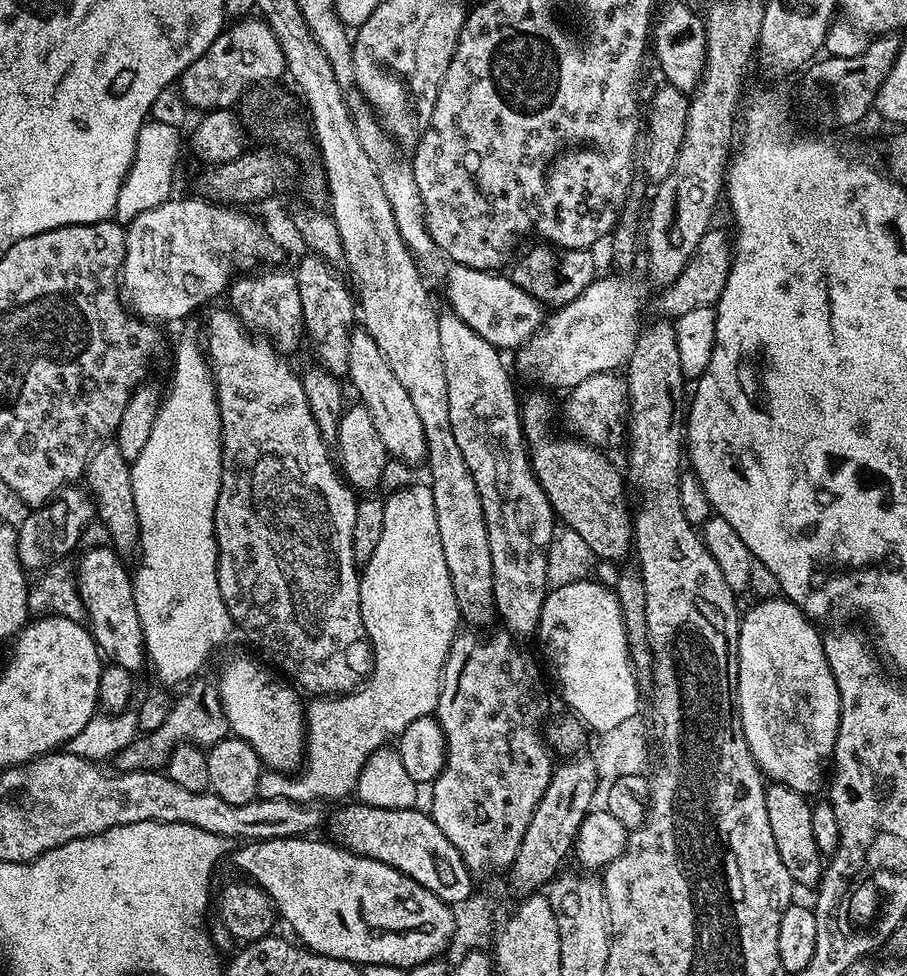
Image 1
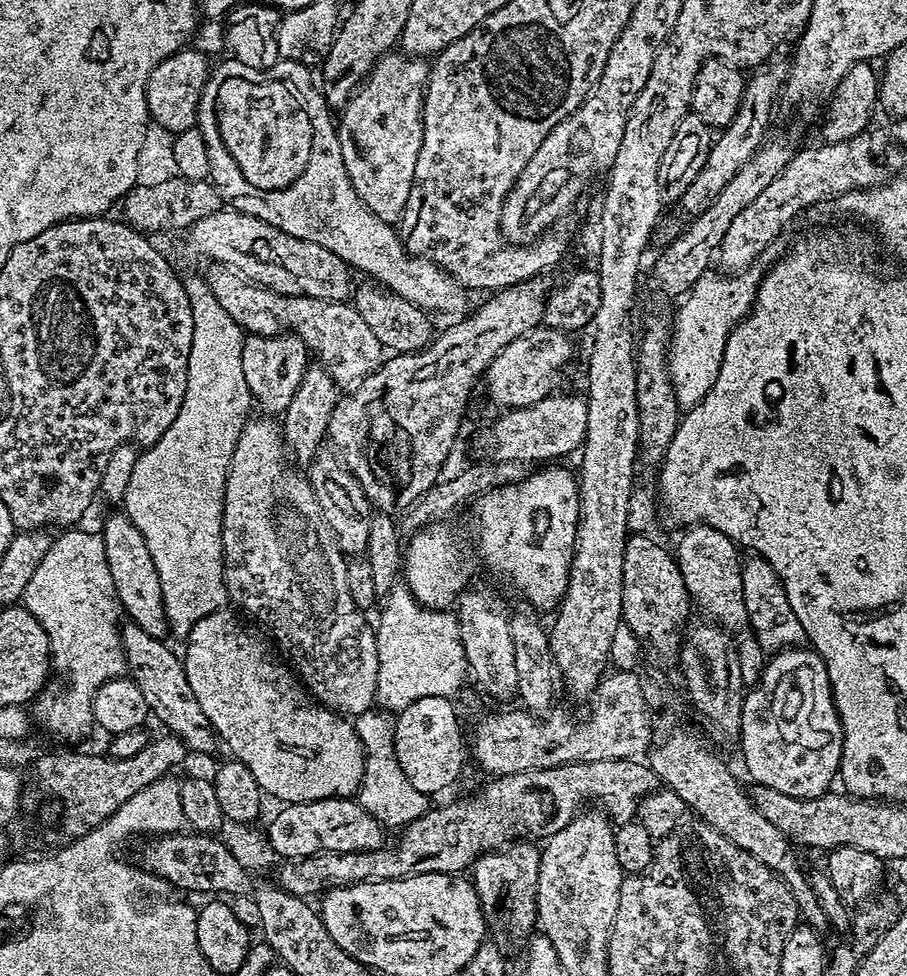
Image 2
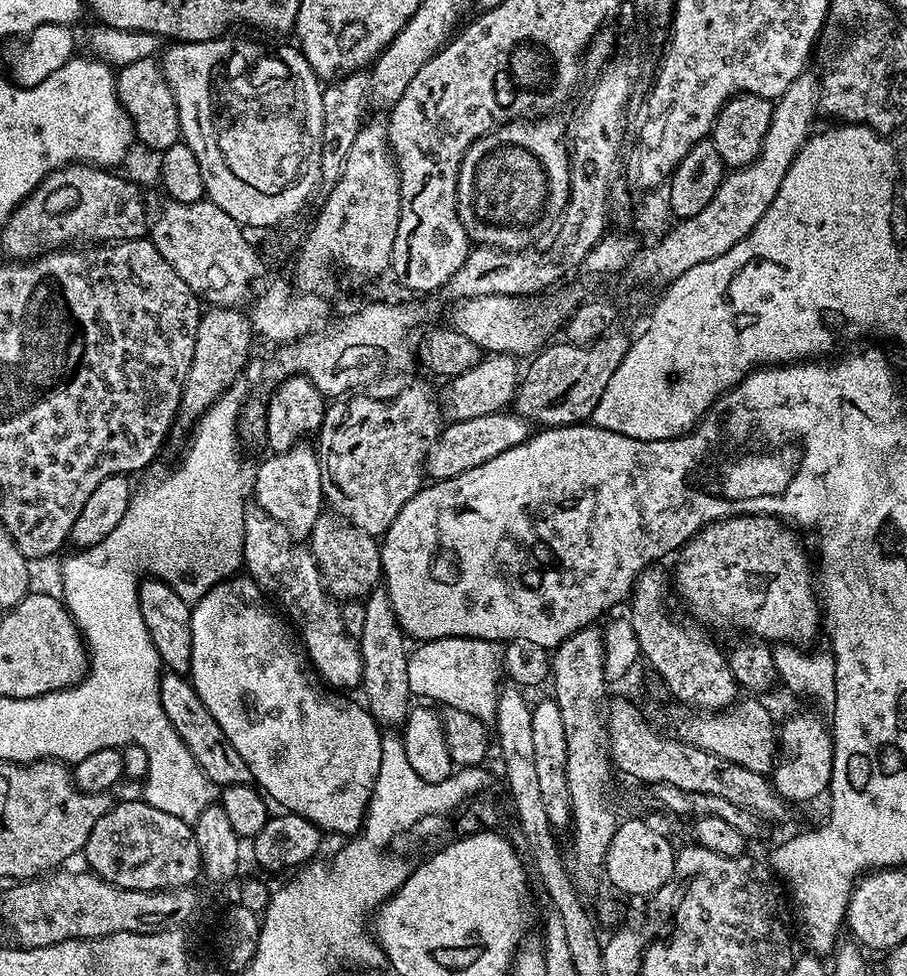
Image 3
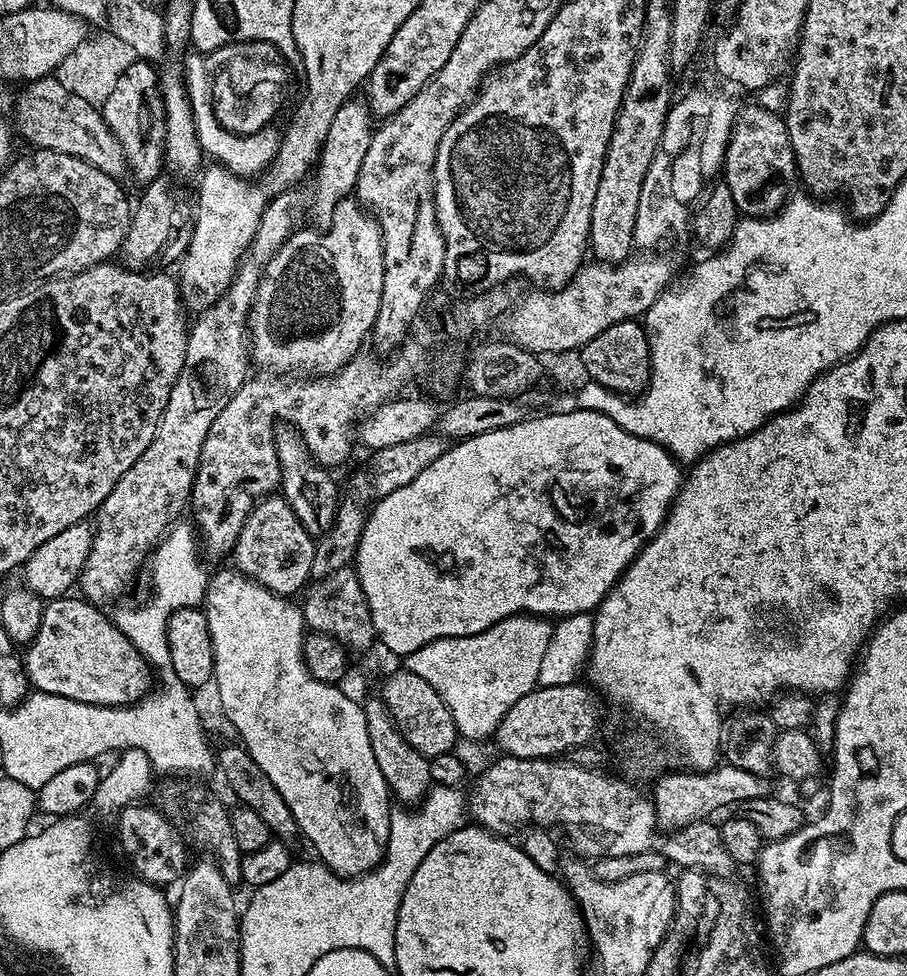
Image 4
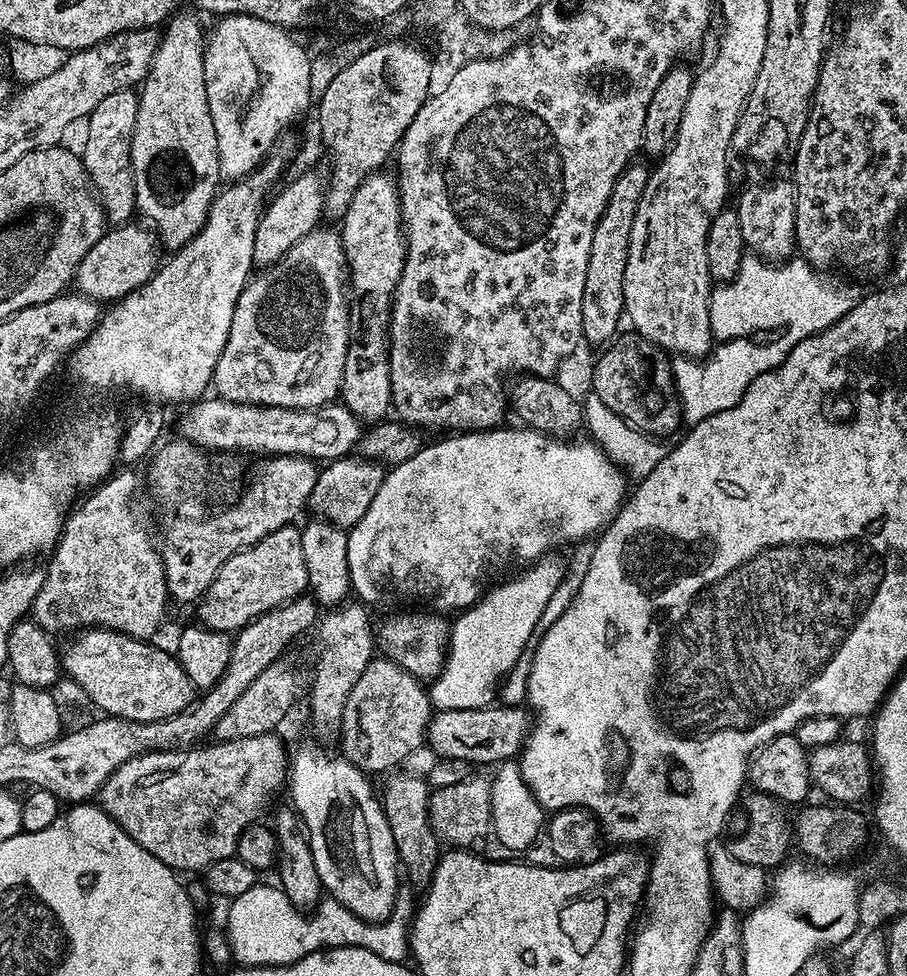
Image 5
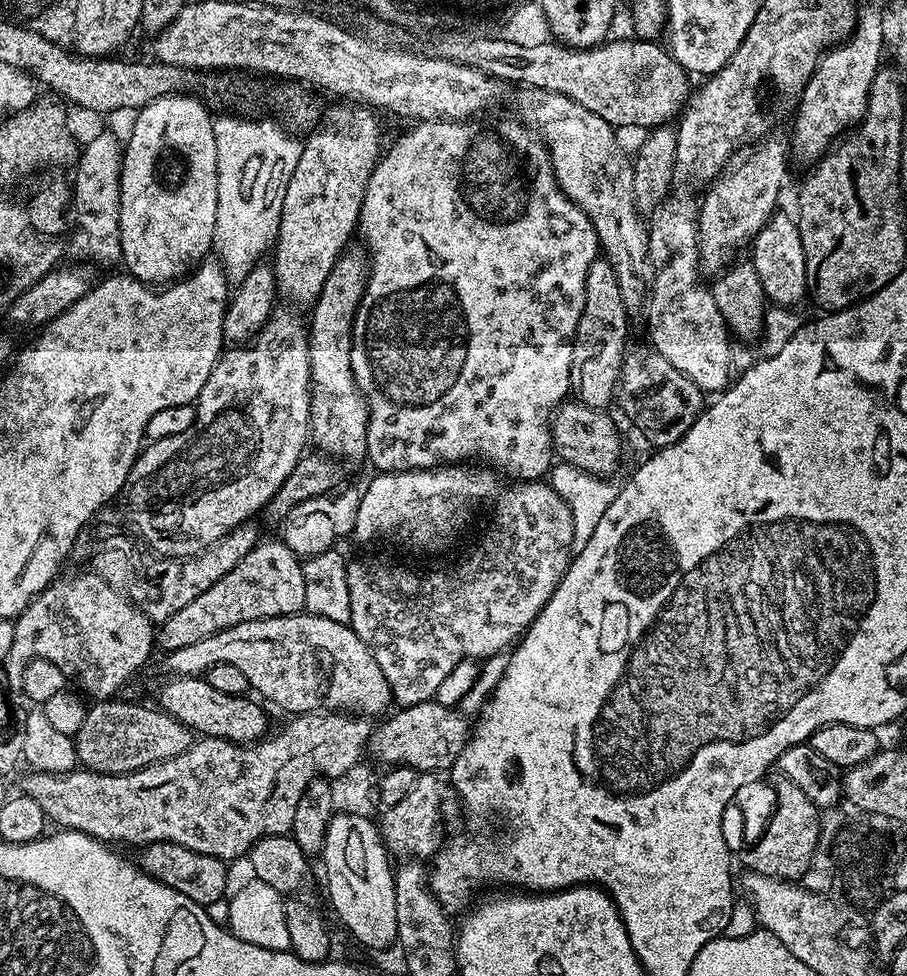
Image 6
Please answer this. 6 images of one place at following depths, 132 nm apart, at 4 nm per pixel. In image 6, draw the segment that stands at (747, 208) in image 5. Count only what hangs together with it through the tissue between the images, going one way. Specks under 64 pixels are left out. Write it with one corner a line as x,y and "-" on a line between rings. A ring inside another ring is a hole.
783,210
777,211
758,230
758,234
750,245
750,262
754,270
758,270
758,278
762,282
762,290
765,297
775,307
795,309
795,304
800,304
808,296
808,283
806,282
806,262
804,261
804,251
802,250
802,238
800,237
800,227
795,219
787,216

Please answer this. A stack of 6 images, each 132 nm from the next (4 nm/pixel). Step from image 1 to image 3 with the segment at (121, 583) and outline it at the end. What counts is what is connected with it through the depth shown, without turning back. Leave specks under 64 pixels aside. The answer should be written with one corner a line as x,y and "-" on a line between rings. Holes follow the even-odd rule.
165,671
160,678
160,701
162,710
166,710
166,718
170,718
170,726
174,726
178,738
182,738
186,750
190,750
194,762
198,762
208,780
217,786
253,783
250,766
246,766
246,762
242,762
242,754
230,746
222,726
214,722
214,714
206,710
187,675

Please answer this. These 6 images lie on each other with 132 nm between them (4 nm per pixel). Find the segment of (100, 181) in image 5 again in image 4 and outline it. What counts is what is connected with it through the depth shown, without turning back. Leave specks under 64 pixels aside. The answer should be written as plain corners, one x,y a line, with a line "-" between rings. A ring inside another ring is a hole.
137,59
115,83
114,90
102,105
106,126
110,126
120,143
131,179
136,179
140,186
147,186
164,168
164,99
160,93
160,76
152,68
155,67
149,61

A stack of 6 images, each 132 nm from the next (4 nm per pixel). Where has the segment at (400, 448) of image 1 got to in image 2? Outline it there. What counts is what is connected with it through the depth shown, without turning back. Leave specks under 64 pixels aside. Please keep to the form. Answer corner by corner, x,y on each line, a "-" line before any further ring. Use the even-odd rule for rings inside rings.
216,270
206,283
212,289
218,306
238,322
245,333
254,336
294,334
308,347
309,353
332,376
336,387
348,390
371,372
377,372
386,359
386,350
374,338
370,326
351,303
338,300
319,300
309,296
279,296
251,280
241,278
231,270

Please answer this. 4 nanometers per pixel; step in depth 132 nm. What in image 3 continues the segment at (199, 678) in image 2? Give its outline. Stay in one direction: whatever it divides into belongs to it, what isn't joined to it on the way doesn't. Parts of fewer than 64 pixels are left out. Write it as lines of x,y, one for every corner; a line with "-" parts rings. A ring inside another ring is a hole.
237,574
215,584
204,597
191,605
192,621
190,622
190,630
192,631
192,645
190,646
190,662
192,663
192,671
190,679
192,685
198,694
198,698
206,706
206,710
210,710
210,714
214,714
214,722
218,722
218,726
222,726
230,746
234,746
234,750
238,750
238,754
242,754
242,762
246,762
246,766
250,766
253,781
259,785
263,795
269,801
275,802
277,800
281,804
279,807
283,811
293,812
310,822
314,822
317,828
325,833
337,832
338,835
344,836
343,838
355,837
363,829
364,817
368,815
368,800
372,796
371,788
376,781
378,766
382,762
381,725
377,724
363,703
357,702
355,704
354,701
347,700
344,697
347,695
344,694
329,694
327,691
324,691
325,693
319,692
312,685
313,677
309,672
309,661
306,659
293,629
279,615
276,617
268,609
267,603
269,604
269,601
266,599
265,593
253,582
251,576

